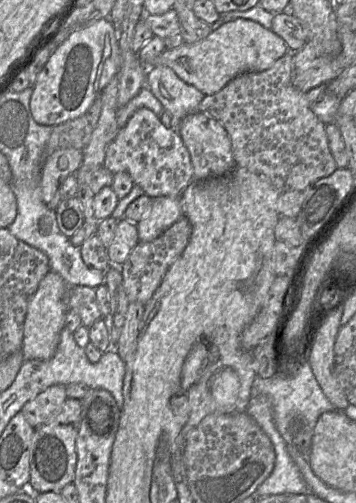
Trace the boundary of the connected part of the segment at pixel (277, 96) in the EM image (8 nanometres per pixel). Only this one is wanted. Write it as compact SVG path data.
M288 51L269 69L242 73L219 92L204 96L199 104L199 111L215 118L227 131L236 166L267 178L280 191L303 191L338 168L329 148L326 125L311 110L305 93L292 85L292 70L293 53Z

